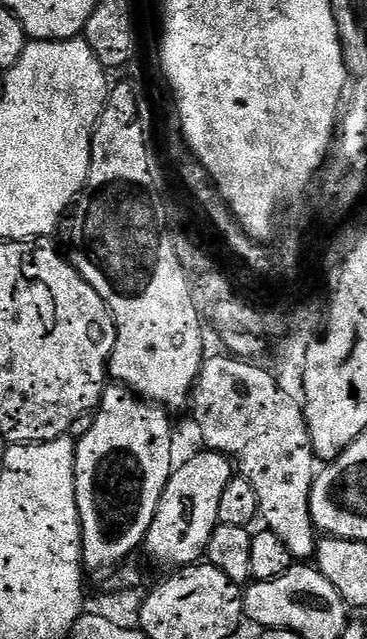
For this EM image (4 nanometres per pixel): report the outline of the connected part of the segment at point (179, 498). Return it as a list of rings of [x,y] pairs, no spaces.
[[[201,450],[195,456],[190,456],[186,461],[179,463],[170,474],[170,481],[160,498],[160,506],[156,510],[156,518],[152,518],[152,526],[146,535],[145,551],[150,551],[150,556],[158,564],[170,568],[166,570],[181,570],[193,566],[207,555],[209,540],[219,525],[221,499],[225,488],[236,476],[236,468],[221,452]]]

